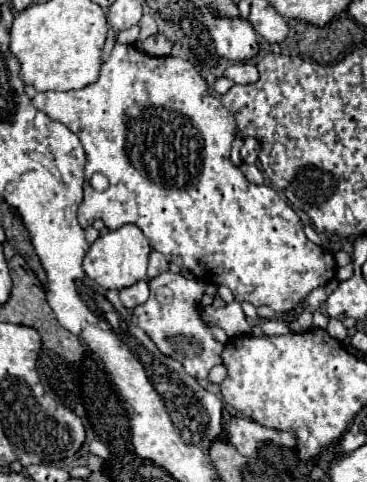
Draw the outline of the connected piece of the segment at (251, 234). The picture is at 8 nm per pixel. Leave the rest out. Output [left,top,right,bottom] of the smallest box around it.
[31,44,335,312]

